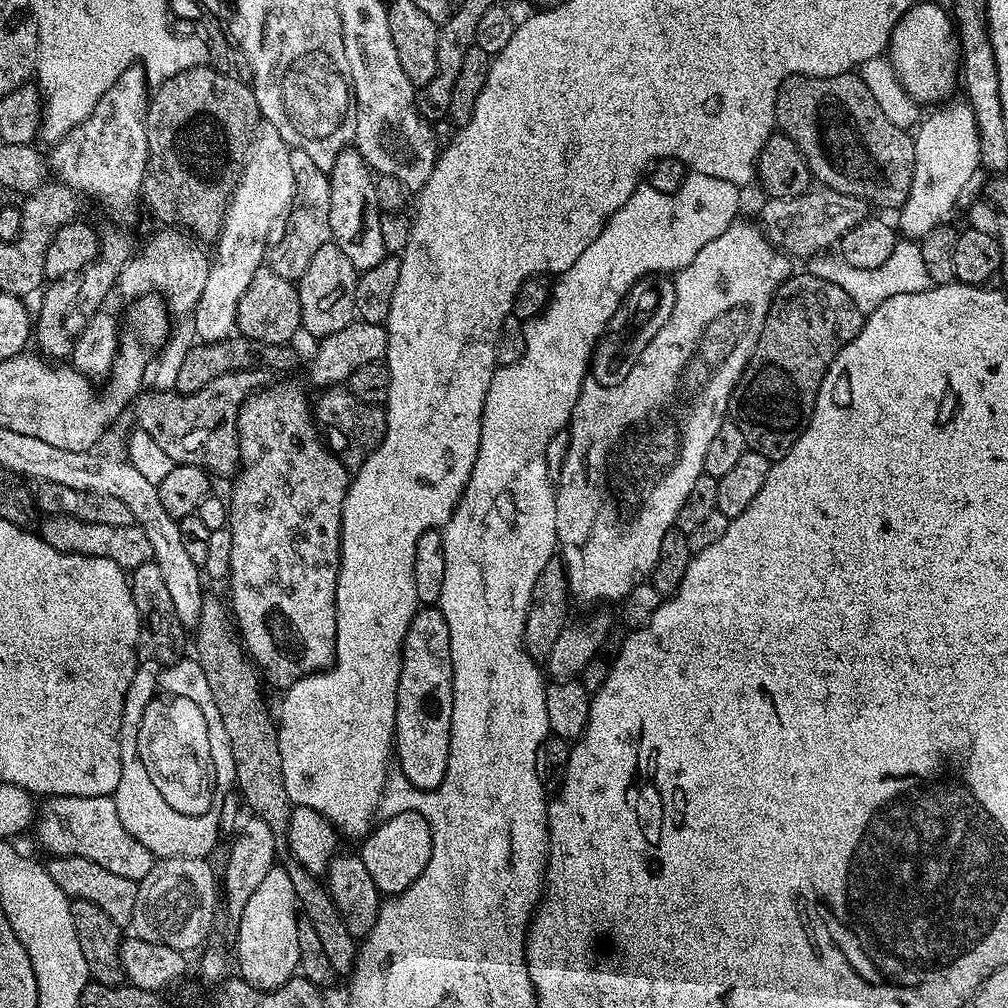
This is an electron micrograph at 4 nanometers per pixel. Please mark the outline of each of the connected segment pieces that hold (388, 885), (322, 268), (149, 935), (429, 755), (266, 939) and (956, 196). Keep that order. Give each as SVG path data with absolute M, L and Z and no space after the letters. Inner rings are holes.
M404 812L396 819L385 819L384 824L366 837L361 860L379 891L386 896L401 895L415 882L432 857L433 834L429 823L417 812Z
M329 242L310 258L310 266L306 266L306 274L298 281L298 302L301 304L300 327L315 338L323 338L330 334L338 334L356 316L356 277L358 270L338 250L338 246Z
M166 856L157 859L150 874L138 881L138 902L130 925L131 935L146 942L170 946L191 954L208 936L216 916L218 872L199 856Z
M424 606L417 611L406 630L404 646L400 650L400 677L396 691L396 735L394 756L400 759L399 775L409 780L422 792L432 792L444 780L450 754L450 730L452 729L452 651L450 650L450 626L439 607Z
M274 864L252 893L237 919L236 958L241 979L255 988L268 991L280 988L297 973L298 905L287 867Z
M949 99L929 111L932 113L919 121L914 132L914 174L908 196L900 205L898 215L906 220L907 230L913 232L912 236L916 238L925 236L949 219L947 216L959 202L964 187L971 182L972 175L978 172L980 147L976 115L967 99L956 99Z

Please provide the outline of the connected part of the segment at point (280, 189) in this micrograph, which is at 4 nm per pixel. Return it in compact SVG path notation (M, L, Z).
M261 123L254 133L232 200L228 203L224 225L214 244L216 254L214 252L211 257L206 288L197 304L194 319L196 335L201 341L227 340L236 332L238 302L242 294L246 294L250 278L254 278L256 271L265 263L270 241L288 227L295 193L288 143L278 130L274 130L274 126Z

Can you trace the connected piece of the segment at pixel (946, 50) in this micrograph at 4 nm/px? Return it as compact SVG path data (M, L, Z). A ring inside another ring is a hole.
M913 3L900 15L892 28L892 37L888 39L886 59L908 97L920 106L939 105L958 88L958 37L953 17L945 9L944 12L936 4Z

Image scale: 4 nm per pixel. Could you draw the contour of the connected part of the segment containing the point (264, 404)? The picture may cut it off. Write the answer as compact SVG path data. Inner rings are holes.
M274 384L253 393L241 405L236 419L236 441L239 444L240 465L232 480L236 480L232 484L232 497L227 497L226 500L227 528L233 542L226 586L232 590L230 612L234 617L239 639L242 641L251 663L259 669L265 681L268 679L274 687L286 690L294 682L312 676L315 672L323 672L331 668L334 663L336 655L336 583L340 573L340 531L342 530L344 499L348 494L350 483L350 472L344 461L322 439L321 433L314 423L314 412L310 407L310 400L308 404L307 394L296 384Z

